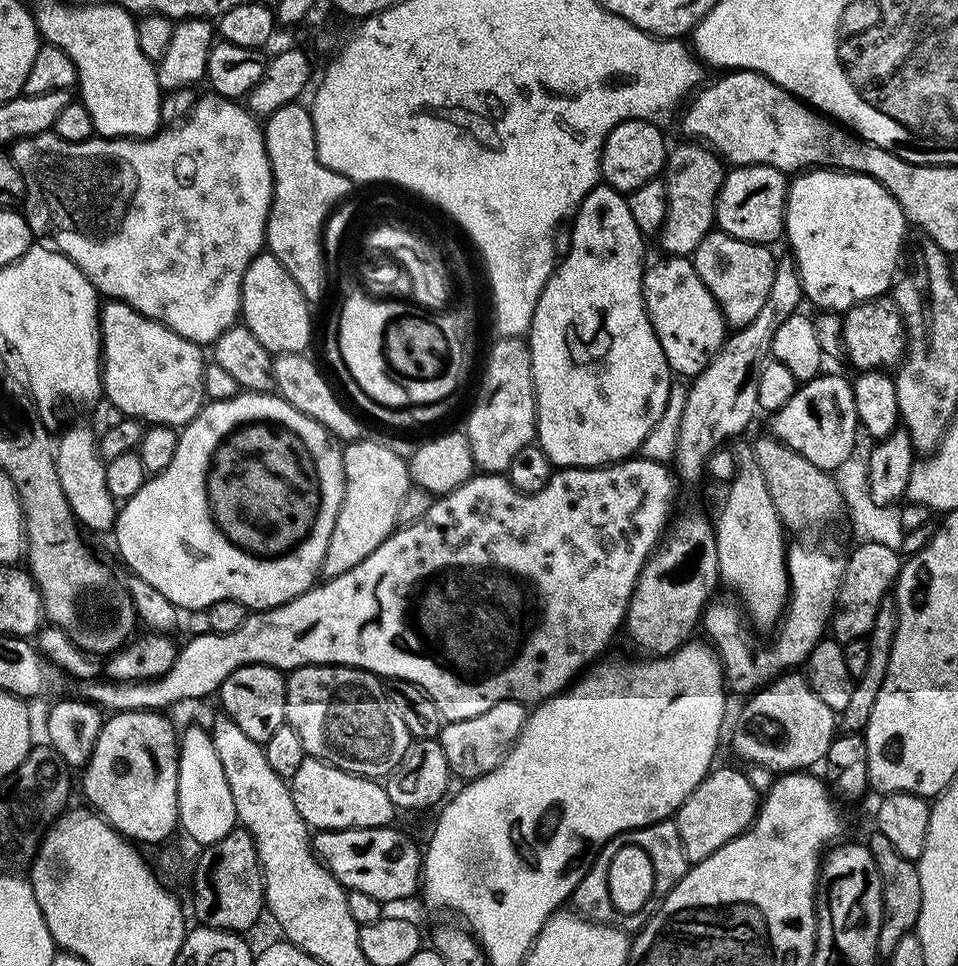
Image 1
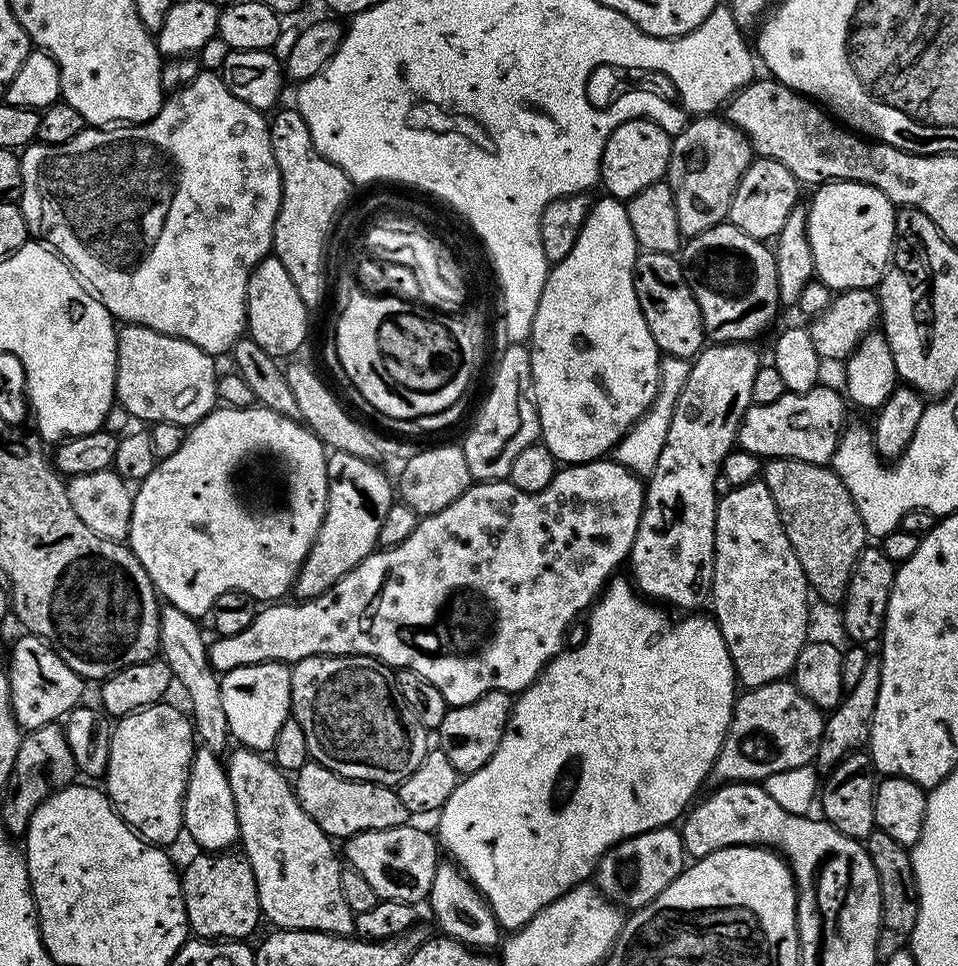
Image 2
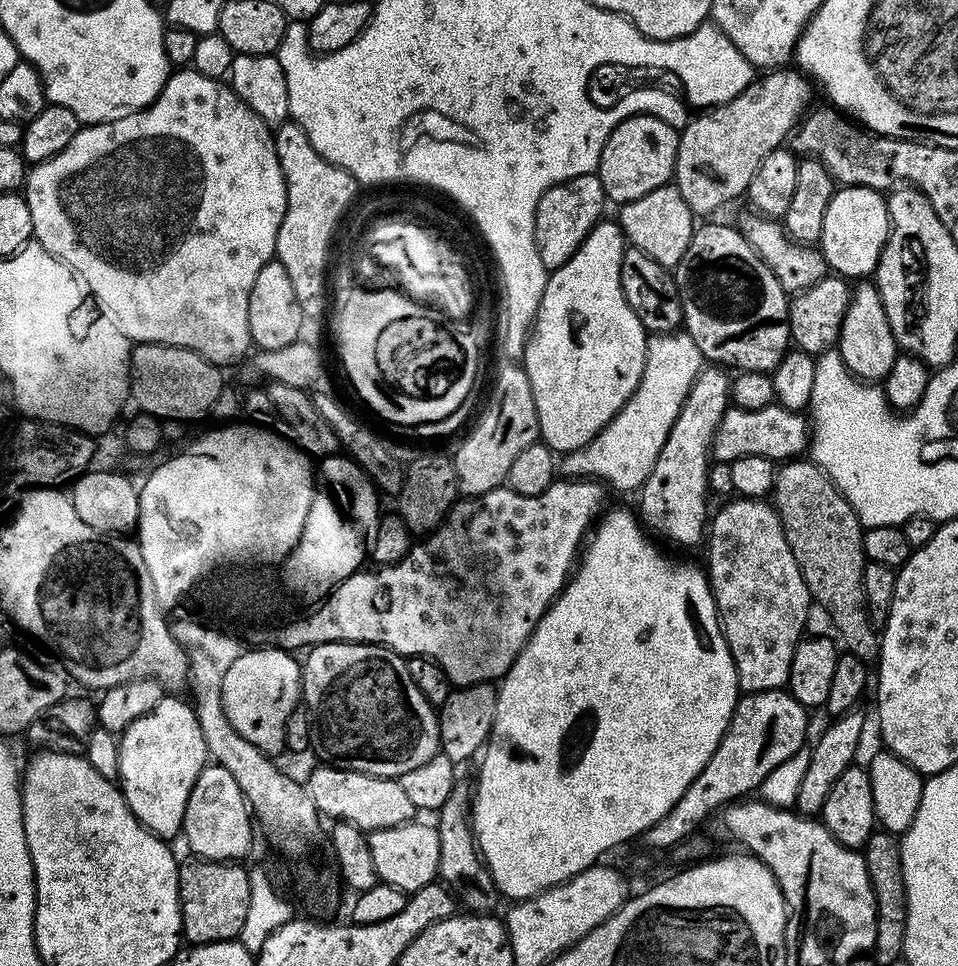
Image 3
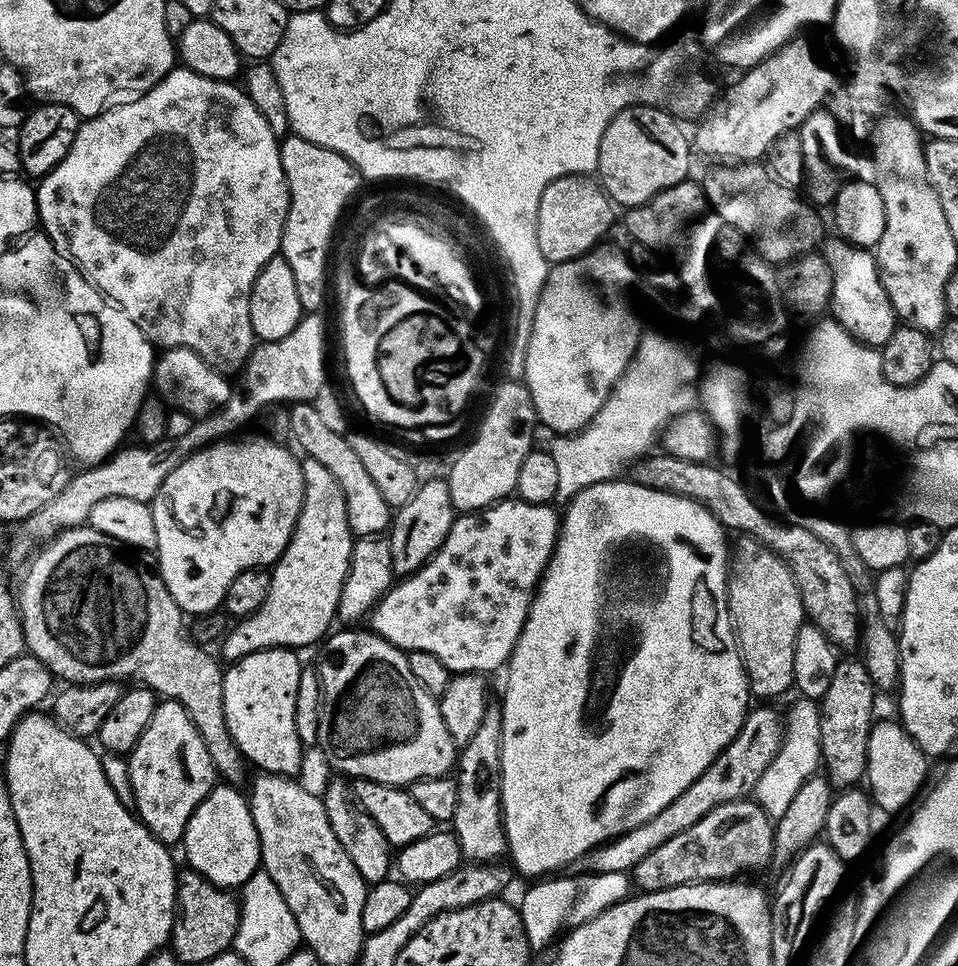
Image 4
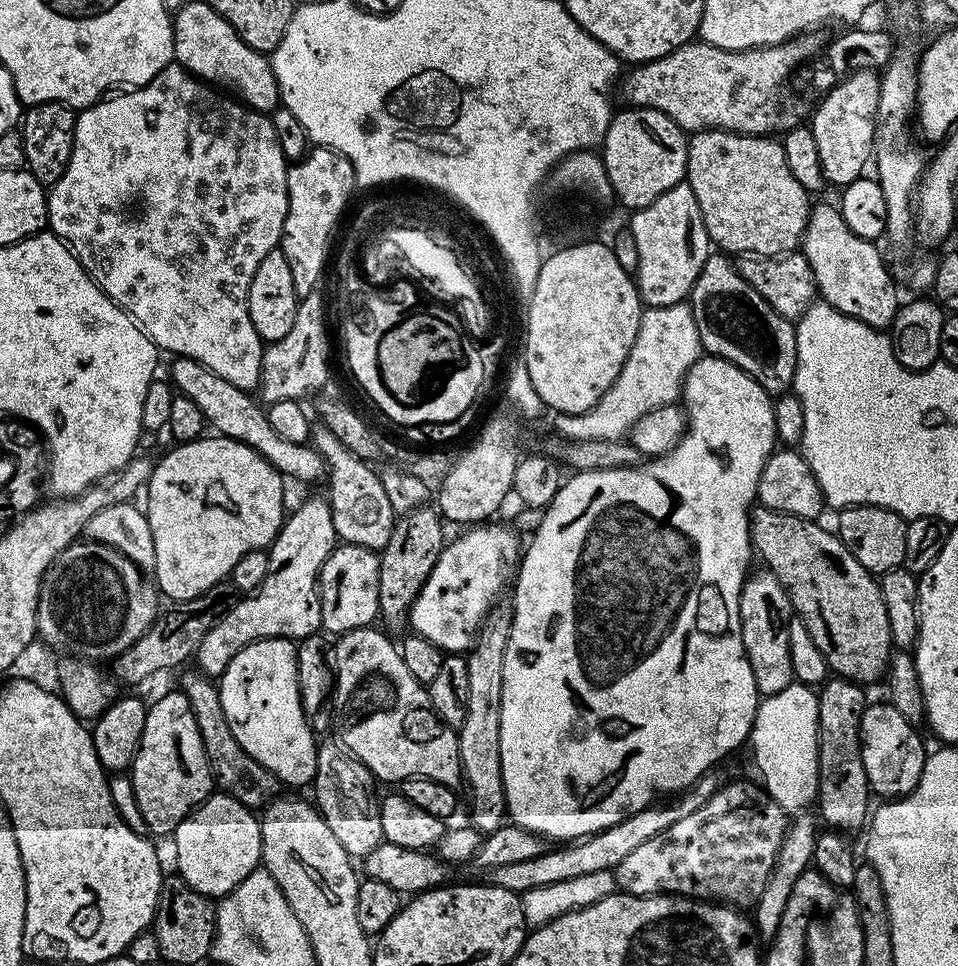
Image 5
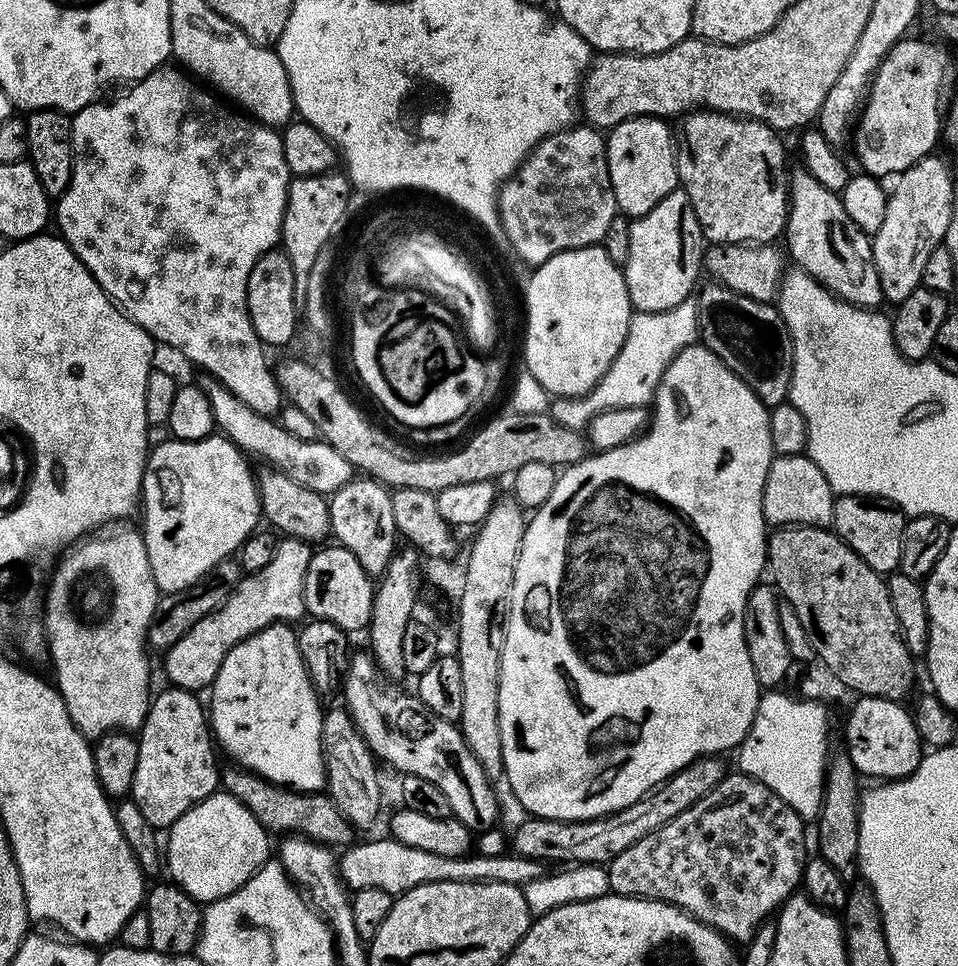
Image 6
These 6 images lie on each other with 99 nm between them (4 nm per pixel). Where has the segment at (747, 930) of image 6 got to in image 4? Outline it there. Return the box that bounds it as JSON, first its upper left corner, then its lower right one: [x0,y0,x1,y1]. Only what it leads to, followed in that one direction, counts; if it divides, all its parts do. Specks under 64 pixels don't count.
[630,798,773,893]

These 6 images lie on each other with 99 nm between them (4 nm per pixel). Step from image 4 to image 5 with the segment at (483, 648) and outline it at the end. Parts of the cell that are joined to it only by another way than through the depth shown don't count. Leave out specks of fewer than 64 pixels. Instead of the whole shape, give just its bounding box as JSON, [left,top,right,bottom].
[410,522,522,654]

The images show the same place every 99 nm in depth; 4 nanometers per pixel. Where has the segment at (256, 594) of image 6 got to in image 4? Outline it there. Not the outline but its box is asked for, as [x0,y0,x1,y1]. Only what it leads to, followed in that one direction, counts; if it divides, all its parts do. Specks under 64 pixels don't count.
[219,455,354,662]

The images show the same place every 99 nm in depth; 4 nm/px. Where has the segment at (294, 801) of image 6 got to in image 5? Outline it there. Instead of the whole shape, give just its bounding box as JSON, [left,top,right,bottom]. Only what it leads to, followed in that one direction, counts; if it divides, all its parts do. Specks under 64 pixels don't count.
[178,670,281,810]

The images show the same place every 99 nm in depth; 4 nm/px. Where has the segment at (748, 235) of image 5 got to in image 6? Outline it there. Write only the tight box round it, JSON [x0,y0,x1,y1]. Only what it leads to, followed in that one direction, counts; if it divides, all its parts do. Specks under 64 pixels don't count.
[676,110,790,245]

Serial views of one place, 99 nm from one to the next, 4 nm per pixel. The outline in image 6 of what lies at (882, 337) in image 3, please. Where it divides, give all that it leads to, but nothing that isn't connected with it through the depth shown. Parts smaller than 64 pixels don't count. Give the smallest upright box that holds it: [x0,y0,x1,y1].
[783,166,885,310]

